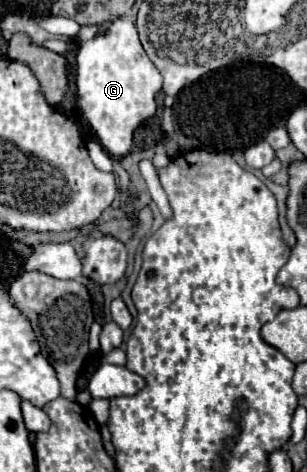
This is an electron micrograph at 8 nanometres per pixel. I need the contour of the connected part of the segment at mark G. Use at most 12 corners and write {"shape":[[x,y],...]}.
{"shape":[[127,17],[81,27],[77,105],[113,157],[163,77]]}

